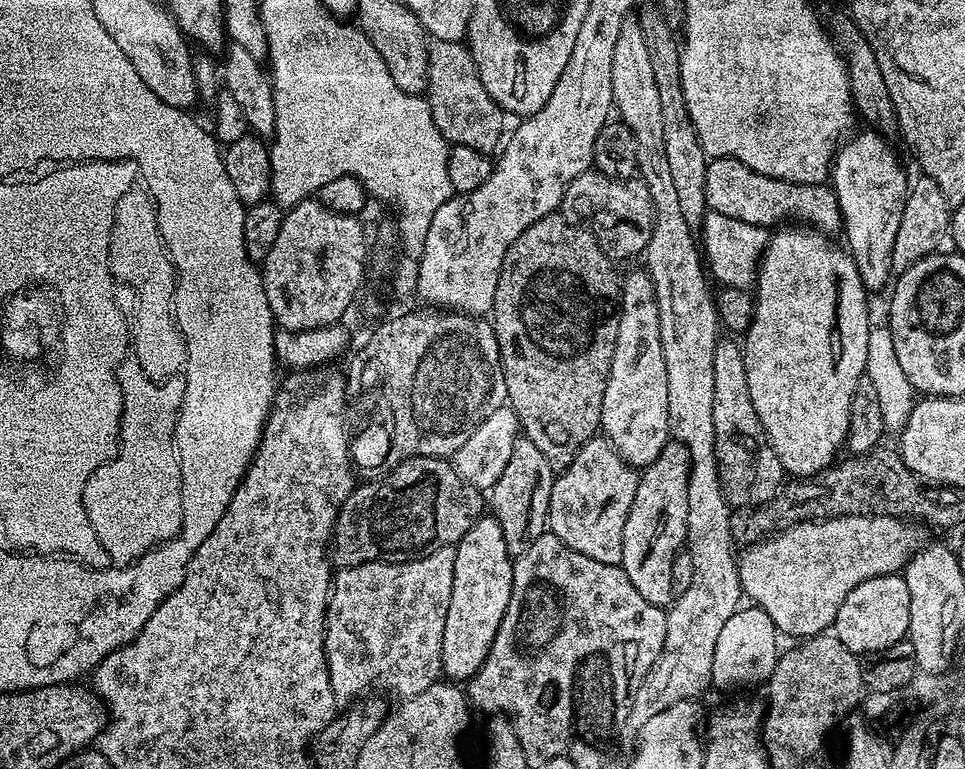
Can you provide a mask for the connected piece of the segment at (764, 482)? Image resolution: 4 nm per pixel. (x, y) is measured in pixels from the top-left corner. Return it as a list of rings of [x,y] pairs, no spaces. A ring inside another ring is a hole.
[[[724,338],[714,346],[714,450],[720,489],[733,509],[763,506],[776,497],[782,484],[780,460],[764,435],[748,393],[743,347]]]

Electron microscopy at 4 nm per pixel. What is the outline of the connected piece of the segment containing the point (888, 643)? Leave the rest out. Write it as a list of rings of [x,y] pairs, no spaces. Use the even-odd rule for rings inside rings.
[[[893,574],[891,576],[870,578],[858,586],[854,586],[854,590],[850,590],[850,594],[846,594],[846,598],[838,610],[834,625],[834,633],[835,636],[841,640],[842,645],[848,648],[850,652],[857,654],[876,652],[872,654],[883,654],[889,650],[895,649],[897,647],[895,644],[898,643],[900,639],[905,639],[905,637],[908,636],[909,626],[910,586],[906,586],[903,575]]]

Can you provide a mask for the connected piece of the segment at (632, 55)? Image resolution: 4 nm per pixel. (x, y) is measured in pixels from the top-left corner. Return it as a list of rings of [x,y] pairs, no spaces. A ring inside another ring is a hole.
[[[628,11],[621,21],[618,40],[614,46],[614,58],[612,59],[612,103],[619,119],[632,120],[636,124],[636,130],[640,128],[639,136],[644,140],[662,140],[663,120],[661,99],[658,94],[657,83],[654,82],[653,67],[650,66],[650,57],[646,51],[646,45],[635,11]]]

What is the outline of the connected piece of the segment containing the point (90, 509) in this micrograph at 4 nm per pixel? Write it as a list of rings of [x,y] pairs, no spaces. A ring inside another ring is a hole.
[[[126,386],[128,401],[124,418],[124,431],[118,435],[116,455],[107,464],[98,466],[84,484],[86,518],[113,565],[135,564],[144,553],[158,544],[165,544],[180,535],[182,502],[180,487],[182,474],[176,456],[176,417],[173,403],[166,403],[152,386]]]

